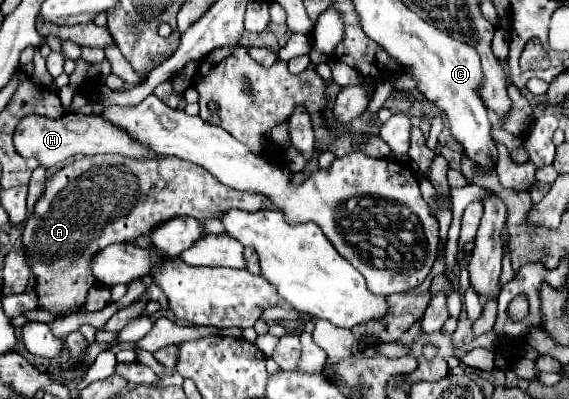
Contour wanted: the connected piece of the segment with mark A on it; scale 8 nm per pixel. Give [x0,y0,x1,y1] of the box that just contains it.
[23,155,265,317]

